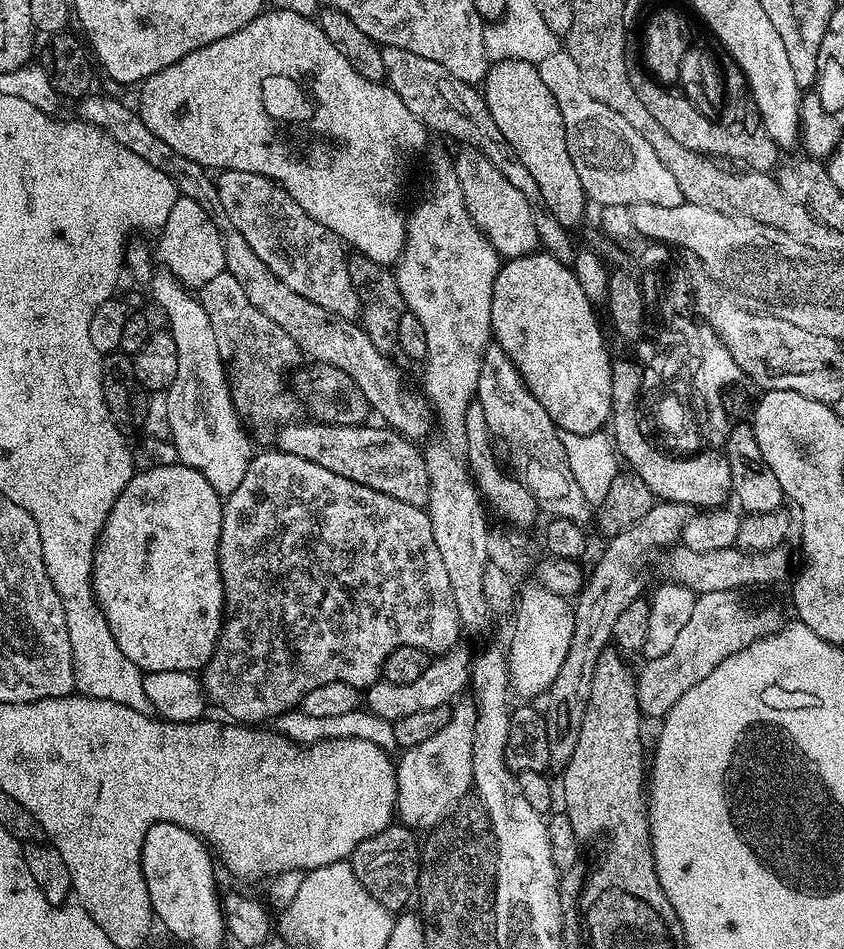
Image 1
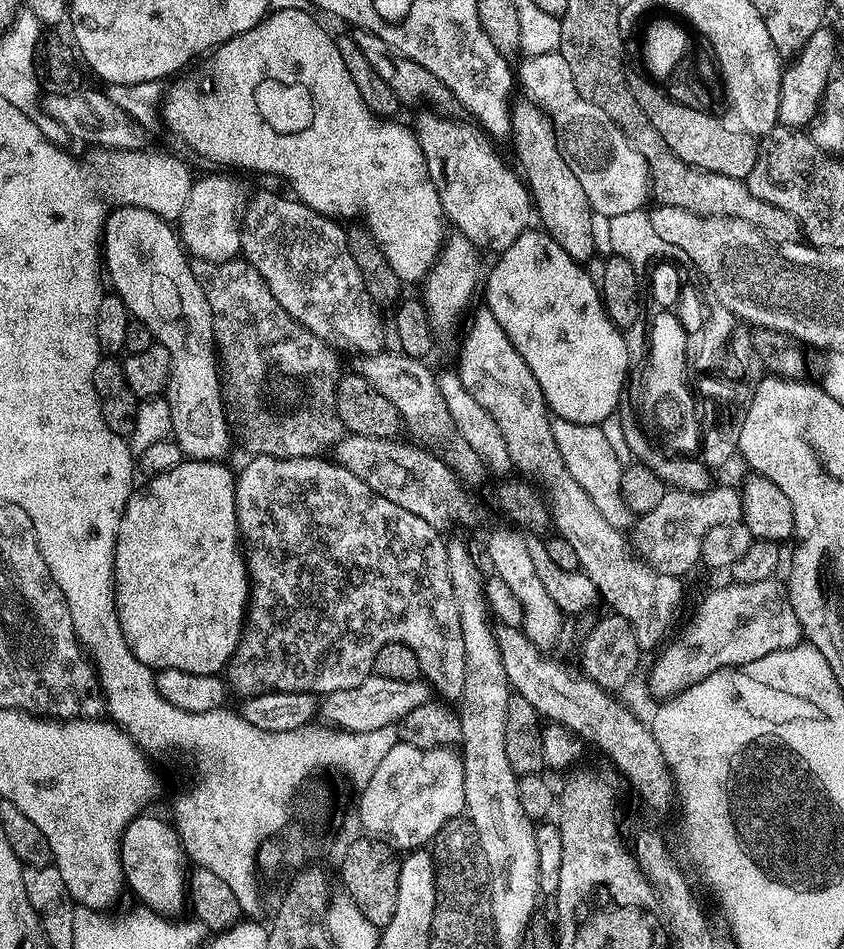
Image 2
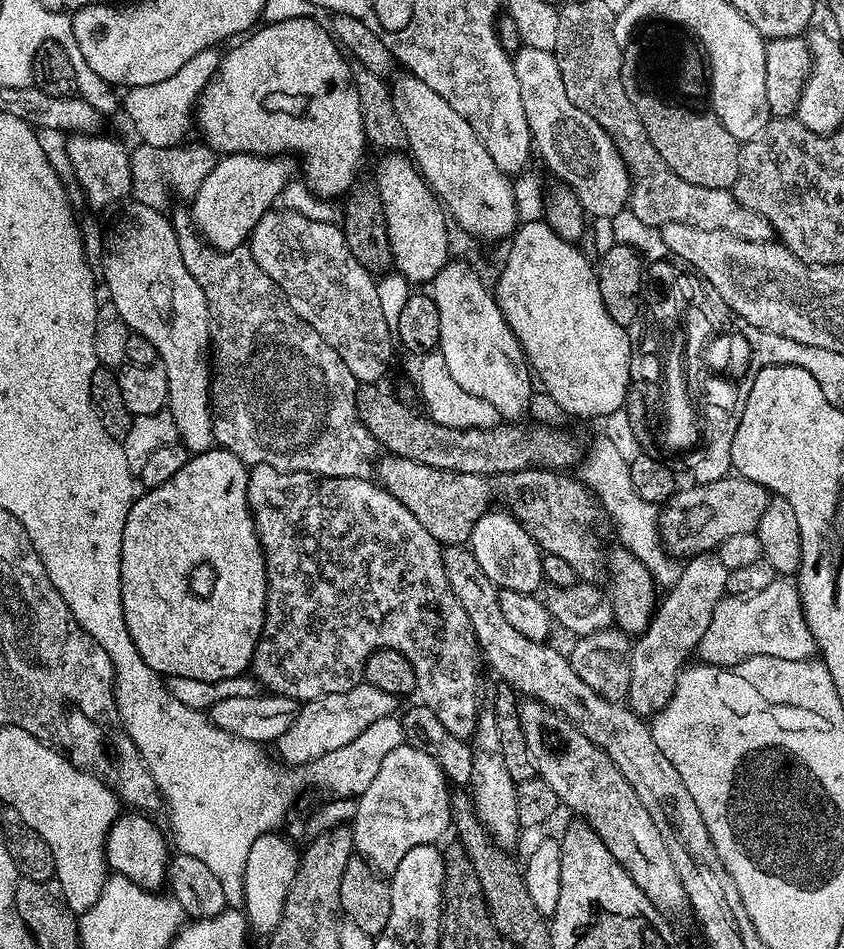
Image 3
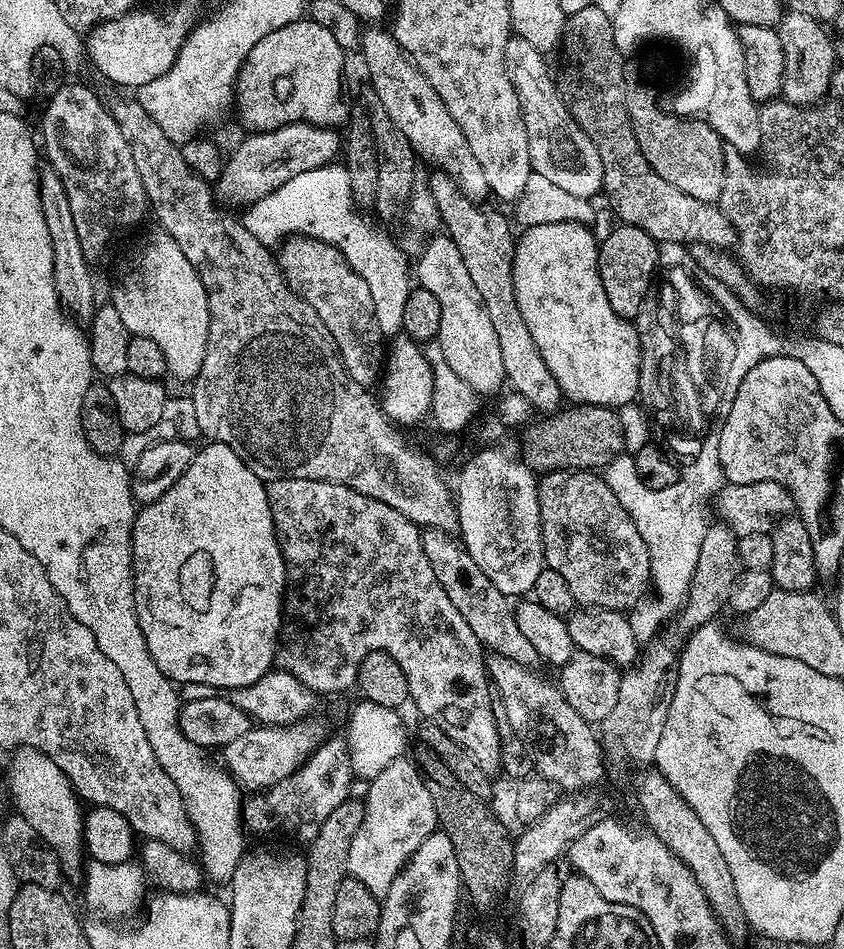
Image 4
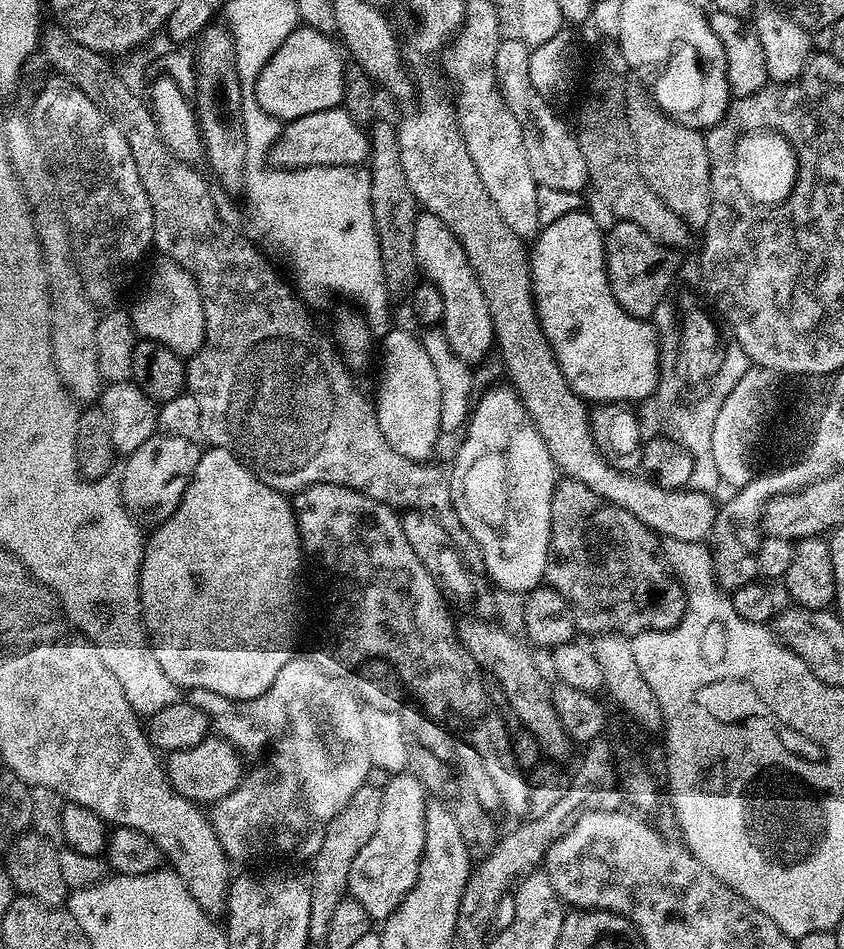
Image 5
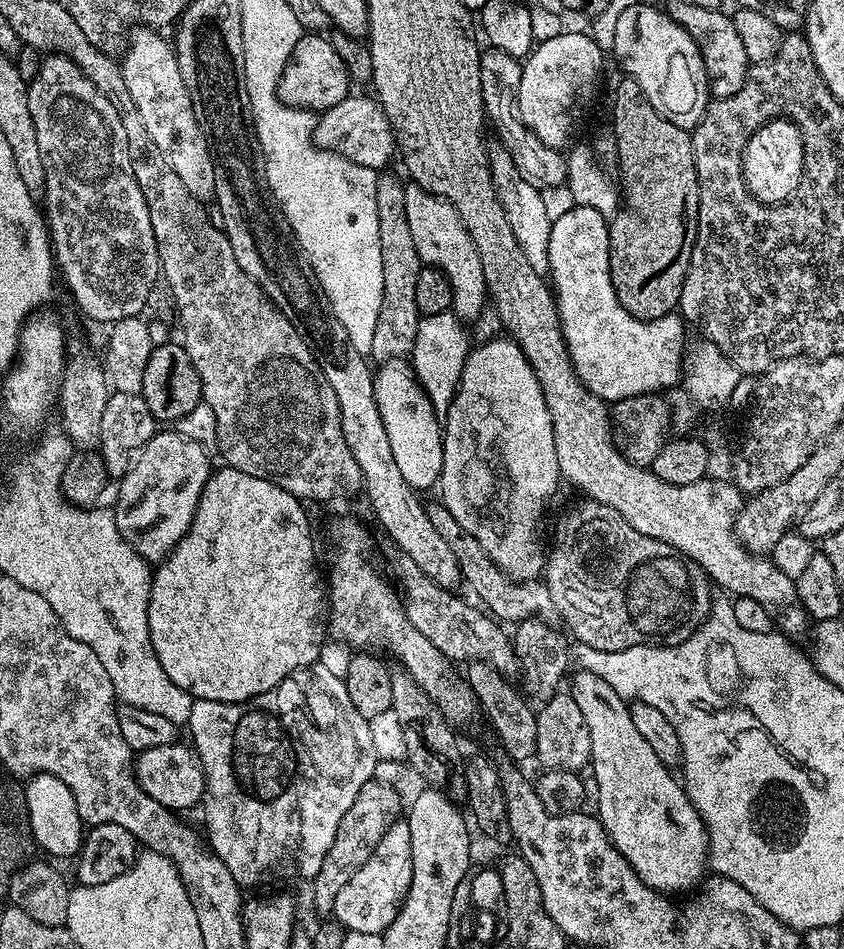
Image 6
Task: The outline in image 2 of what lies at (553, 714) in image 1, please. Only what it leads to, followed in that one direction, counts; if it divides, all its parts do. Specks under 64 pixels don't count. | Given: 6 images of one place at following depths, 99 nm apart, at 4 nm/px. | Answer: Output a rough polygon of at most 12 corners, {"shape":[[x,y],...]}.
{"shape":[[735,487],[665,491],[630,528],[637,557],[677,578],[702,538],[741,519]]}

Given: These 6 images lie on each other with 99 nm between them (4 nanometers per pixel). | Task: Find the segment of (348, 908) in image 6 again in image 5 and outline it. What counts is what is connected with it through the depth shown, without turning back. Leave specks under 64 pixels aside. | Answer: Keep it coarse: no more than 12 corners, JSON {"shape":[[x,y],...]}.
{"shape":[[405,770],[387,777],[374,835],[348,896],[383,922],[414,886],[430,797]]}

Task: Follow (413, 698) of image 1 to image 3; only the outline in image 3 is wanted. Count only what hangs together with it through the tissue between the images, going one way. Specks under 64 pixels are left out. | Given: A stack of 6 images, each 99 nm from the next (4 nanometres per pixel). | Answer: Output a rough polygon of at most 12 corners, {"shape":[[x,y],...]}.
{"shape":[[363,682],[305,700],[274,742],[288,766],[354,742],[397,697]]}

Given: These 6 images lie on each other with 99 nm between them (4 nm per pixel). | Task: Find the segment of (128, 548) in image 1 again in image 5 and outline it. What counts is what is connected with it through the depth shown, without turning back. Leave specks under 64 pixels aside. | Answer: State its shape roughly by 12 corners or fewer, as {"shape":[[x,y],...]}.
{"shape":[[209,447],[140,567],[181,690],[266,694],[296,648],[291,499]]}

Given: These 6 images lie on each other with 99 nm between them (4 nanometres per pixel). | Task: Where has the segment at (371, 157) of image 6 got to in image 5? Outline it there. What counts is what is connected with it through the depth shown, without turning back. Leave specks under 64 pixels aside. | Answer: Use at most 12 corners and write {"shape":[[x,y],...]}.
{"shape":[[345,108],[283,125],[270,149],[281,168],[363,165],[365,125]]}

